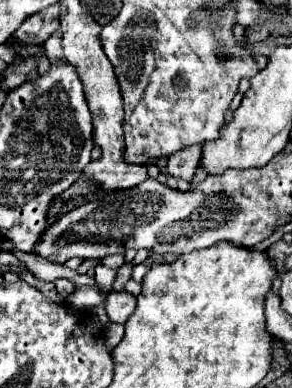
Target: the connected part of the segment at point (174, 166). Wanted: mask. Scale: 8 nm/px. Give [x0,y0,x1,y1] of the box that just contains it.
[165,147,201,181]

